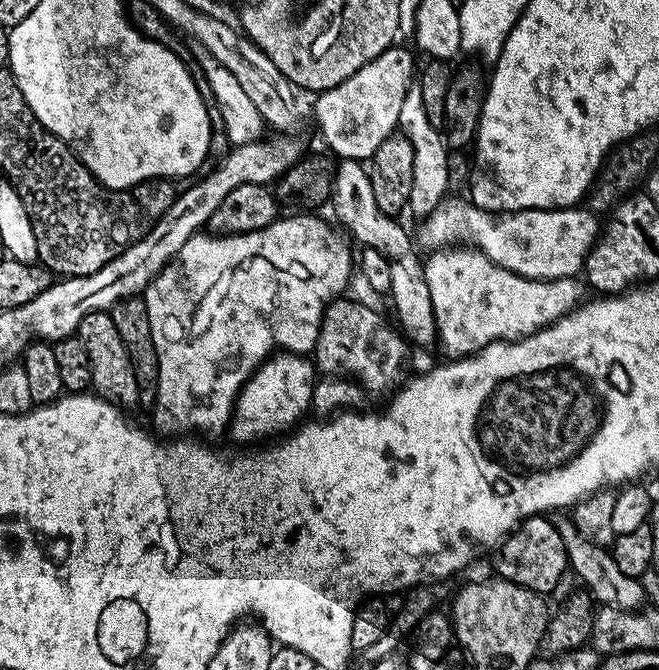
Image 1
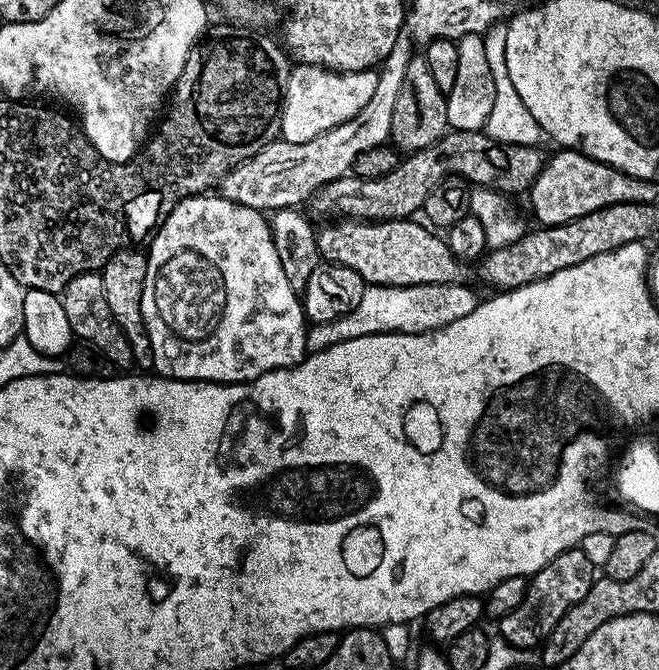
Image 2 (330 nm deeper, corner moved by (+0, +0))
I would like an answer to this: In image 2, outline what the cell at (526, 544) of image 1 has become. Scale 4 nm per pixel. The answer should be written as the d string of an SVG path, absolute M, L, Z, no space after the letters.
M579 546L567 548L562 554L558 554L558 558L554 558L545 568L538 570L528 580L528 589L526 590L522 603L519 604L509 616L503 616L502 619L499 620L499 635L506 643L512 644L514 647L537 647L541 642L548 639L549 634L554 630L554 626L558 626L562 614L566 614L566 610L570 606L582 602L582 598L586 598L586 590L590 590L593 579L594 569L590 558L586 558L586 554L582 554L582 550Z

